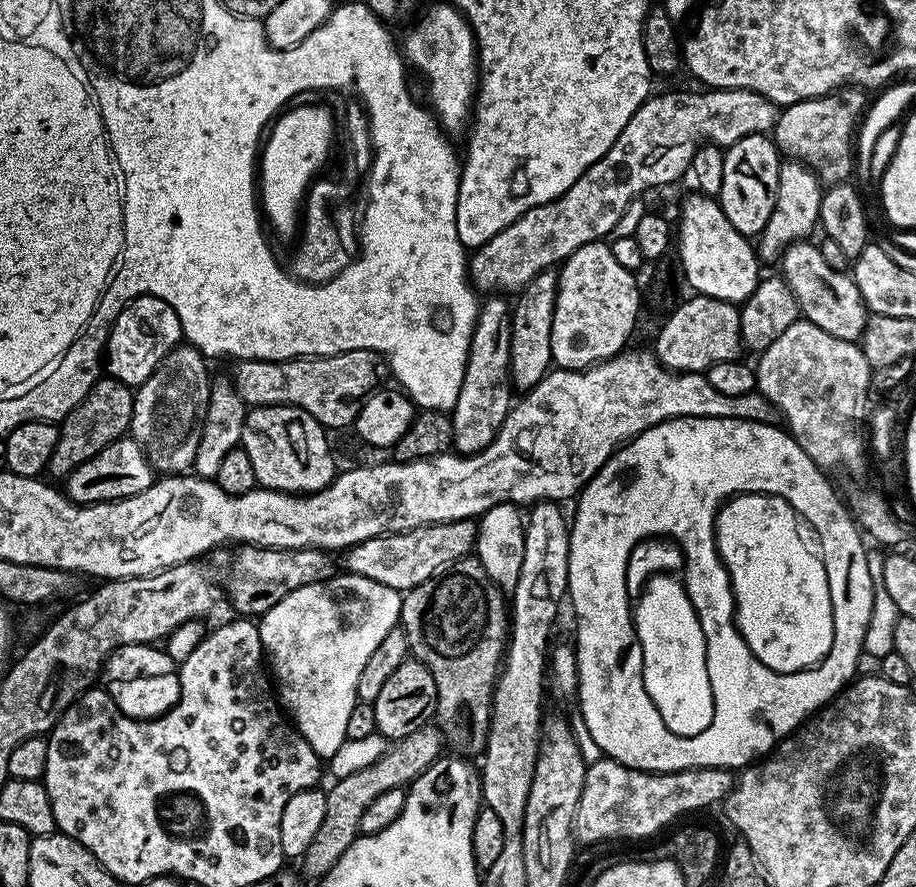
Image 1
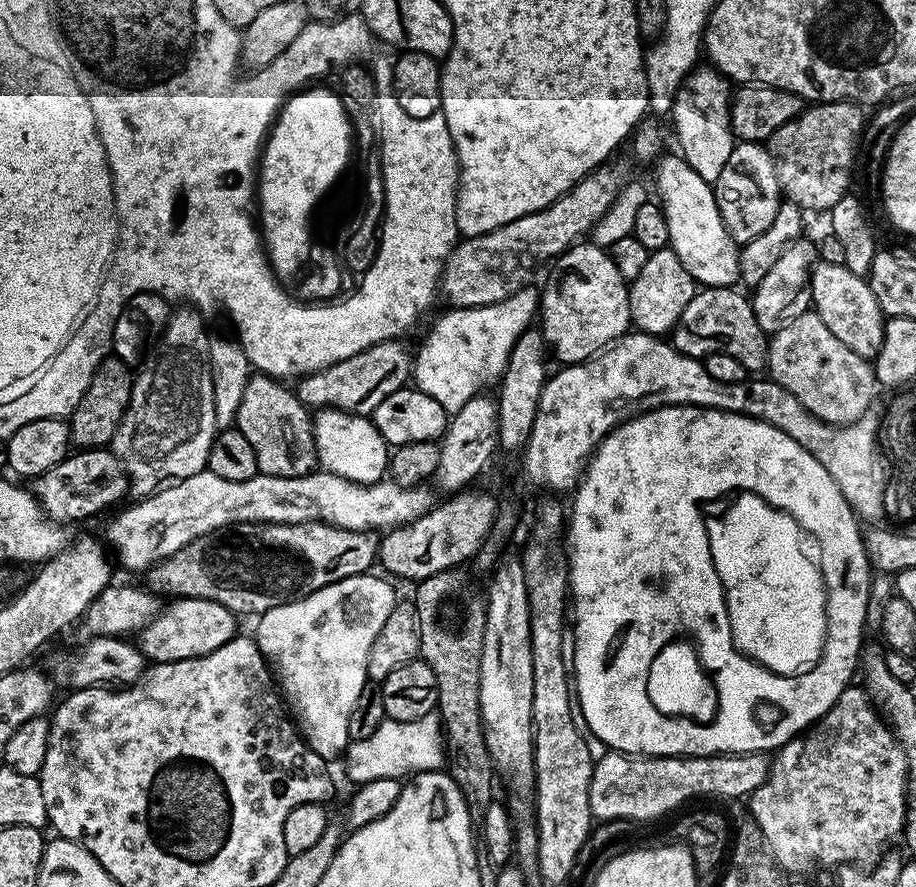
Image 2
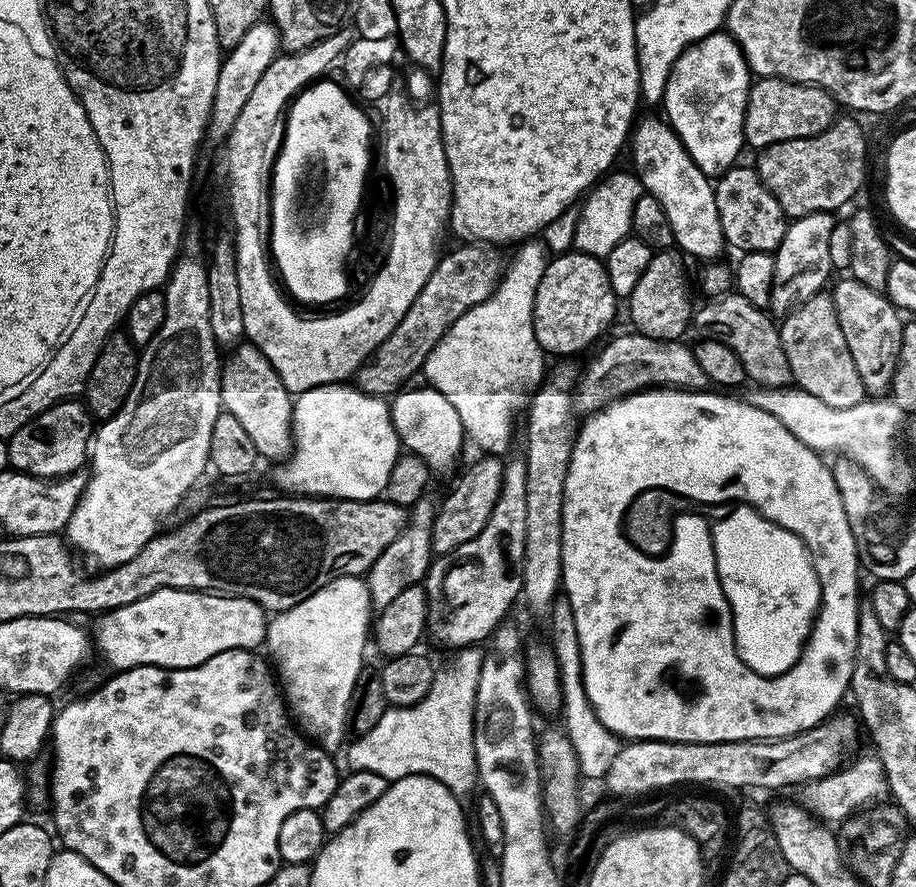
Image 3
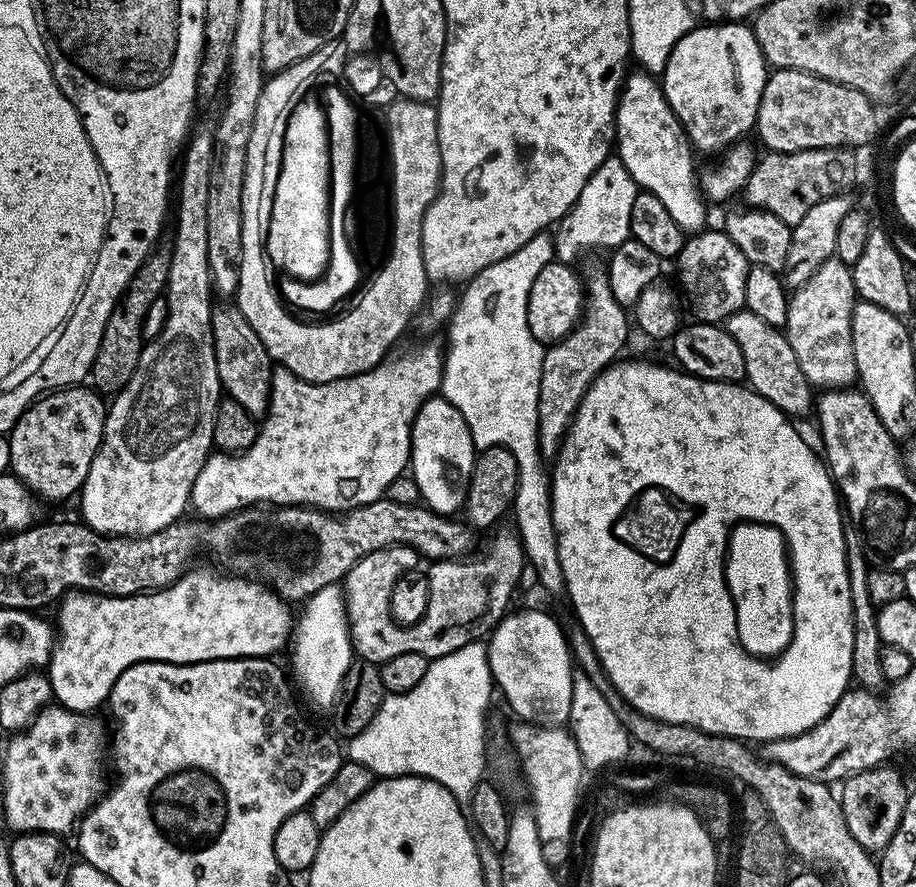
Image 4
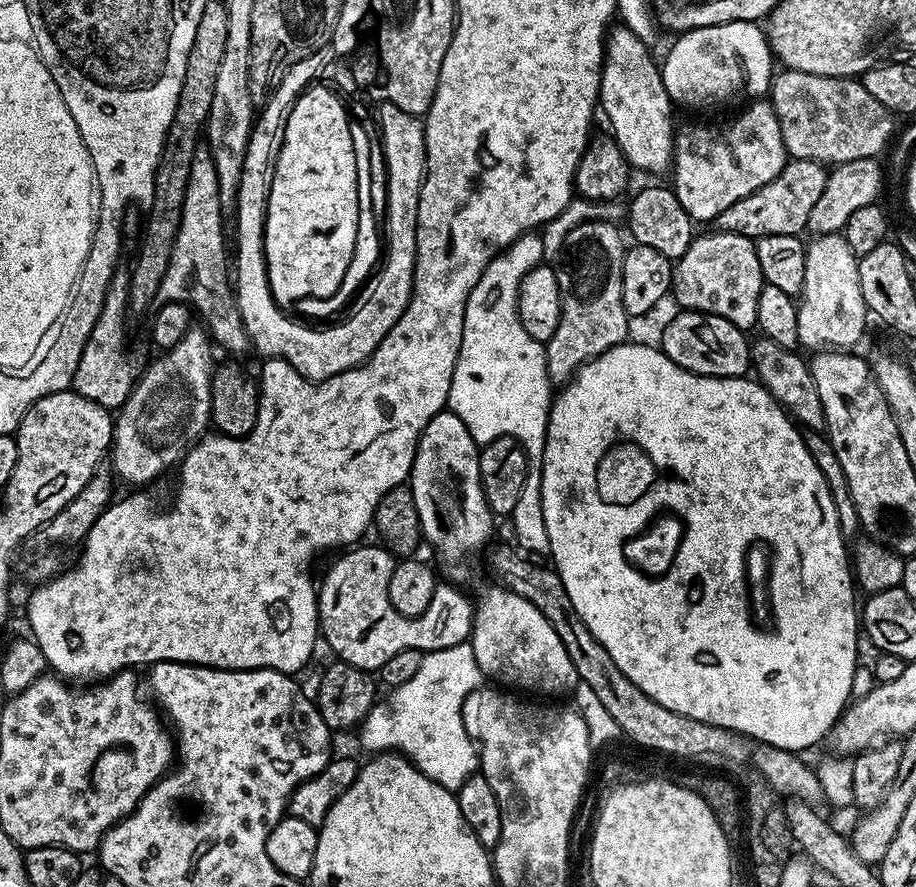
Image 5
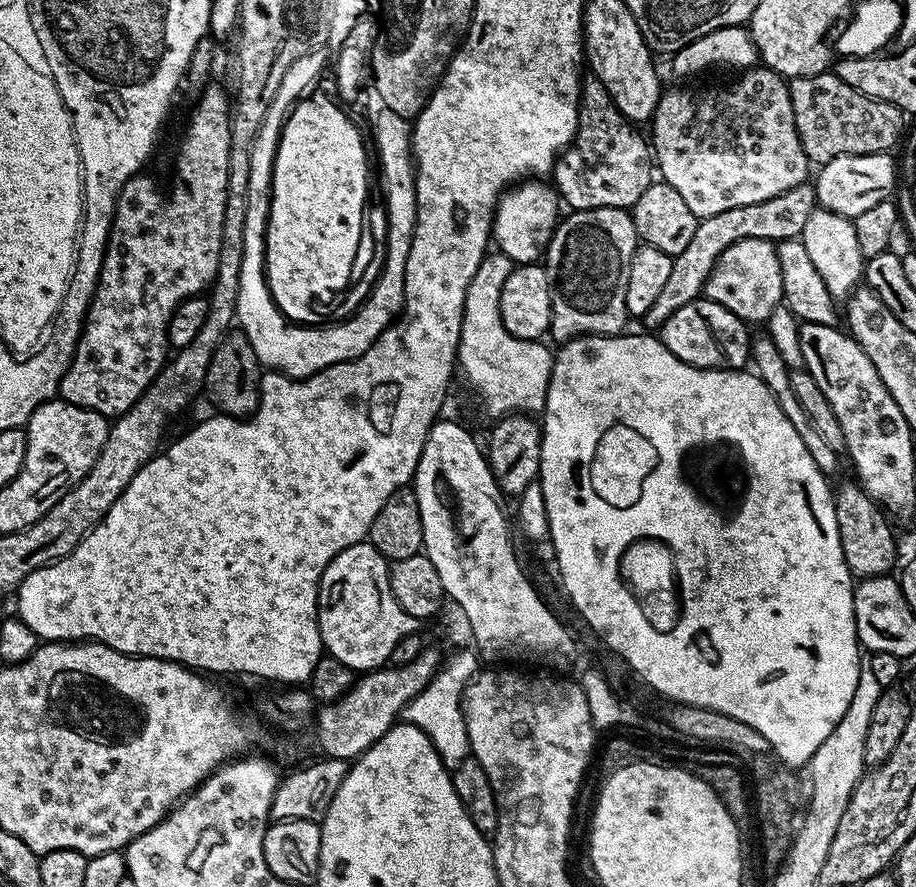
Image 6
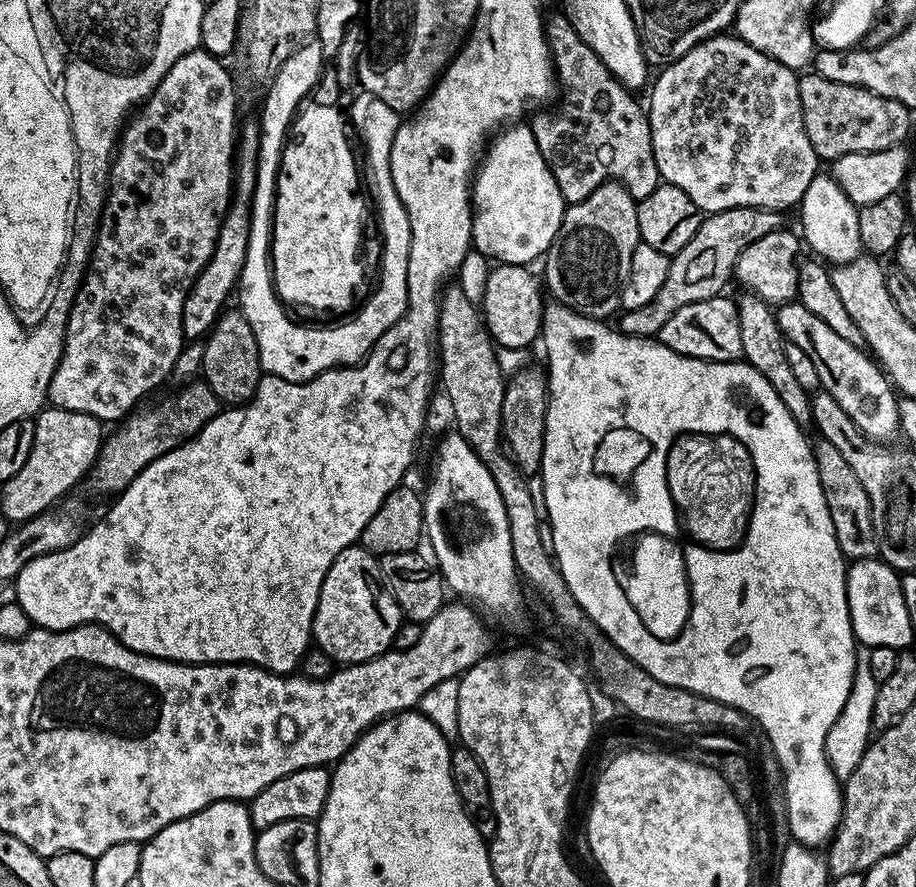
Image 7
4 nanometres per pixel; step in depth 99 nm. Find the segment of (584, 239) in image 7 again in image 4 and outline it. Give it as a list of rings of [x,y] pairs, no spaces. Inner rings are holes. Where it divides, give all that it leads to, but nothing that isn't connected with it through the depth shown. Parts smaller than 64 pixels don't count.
[[[592,254],[587,258],[581,259],[578,264],[578,275],[580,283],[584,286],[584,310],[580,320],[576,323],[575,328],[569,336],[564,336],[557,340],[545,351],[542,358],[542,382],[538,386],[538,446],[541,457],[554,458],[560,452],[560,443],[563,442],[568,428],[572,425],[572,420],[576,416],[578,406],[586,394],[586,390],[596,377],[604,369],[609,368],[612,364],[617,363],[620,351],[625,351],[627,334],[630,329],[630,316],[626,311],[625,305],[620,304],[614,298],[614,290],[610,290],[608,281],[608,265],[603,259],[599,260],[599,255]]]

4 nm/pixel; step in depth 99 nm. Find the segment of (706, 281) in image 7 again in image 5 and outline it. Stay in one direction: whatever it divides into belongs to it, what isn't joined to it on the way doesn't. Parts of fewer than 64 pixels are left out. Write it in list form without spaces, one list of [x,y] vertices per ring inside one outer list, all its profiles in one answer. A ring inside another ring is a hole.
[[[789,159],[778,178],[754,190],[754,194],[746,194],[746,198],[734,202],[734,206],[726,206],[726,210],[716,216],[715,227],[721,232],[740,232],[753,238],[800,236],[807,229],[810,210],[826,188],[829,173],[829,169],[816,160]]]

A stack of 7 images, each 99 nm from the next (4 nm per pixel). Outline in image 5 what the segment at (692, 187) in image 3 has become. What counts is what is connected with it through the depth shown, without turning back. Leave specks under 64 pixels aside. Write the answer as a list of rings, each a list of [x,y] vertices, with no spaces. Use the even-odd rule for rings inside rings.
[[[616,26],[604,41],[604,66],[600,69],[602,116],[608,119],[611,135],[616,137],[629,165],[644,172],[668,172],[674,147],[672,111],[674,105],[666,94],[664,74],[658,60],[652,57],[647,43],[628,28]]]

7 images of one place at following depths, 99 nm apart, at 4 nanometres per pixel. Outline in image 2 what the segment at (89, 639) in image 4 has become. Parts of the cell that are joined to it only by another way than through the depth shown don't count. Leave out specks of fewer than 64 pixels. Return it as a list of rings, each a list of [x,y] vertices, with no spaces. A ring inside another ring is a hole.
[[[176,598],[172,605],[161,607],[155,618],[144,625],[138,633],[140,652],[148,662],[169,664],[175,660],[189,660],[195,656],[205,656],[218,646],[230,642],[237,635],[237,617],[226,606],[209,600],[189,600]]]

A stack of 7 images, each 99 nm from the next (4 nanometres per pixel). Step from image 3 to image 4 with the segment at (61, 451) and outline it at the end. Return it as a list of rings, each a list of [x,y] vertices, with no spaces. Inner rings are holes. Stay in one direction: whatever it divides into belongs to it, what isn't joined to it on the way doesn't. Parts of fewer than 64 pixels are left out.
[[[88,386],[62,388],[41,396],[31,408],[20,415],[8,436],[11,471],[41,501],[75,497],[84,485],[90,462],[94,462],[94,454],[100,449],[104,437],[104,419],[107,417],[105,397]]]

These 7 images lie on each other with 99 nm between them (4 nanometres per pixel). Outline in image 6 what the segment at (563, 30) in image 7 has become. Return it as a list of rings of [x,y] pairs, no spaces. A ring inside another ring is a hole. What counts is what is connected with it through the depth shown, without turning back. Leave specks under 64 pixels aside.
[[[600,80],[583,81],[576,137],[556,157],[556,166],[550,173],[551,179],[556,179],[554,188],[559,199],[569,209],[577,212],[591,208],[630,210],[646,194],[654,182],[654,153],[645,133],[643,136],[636,128],[639,127],[617,110]]]

